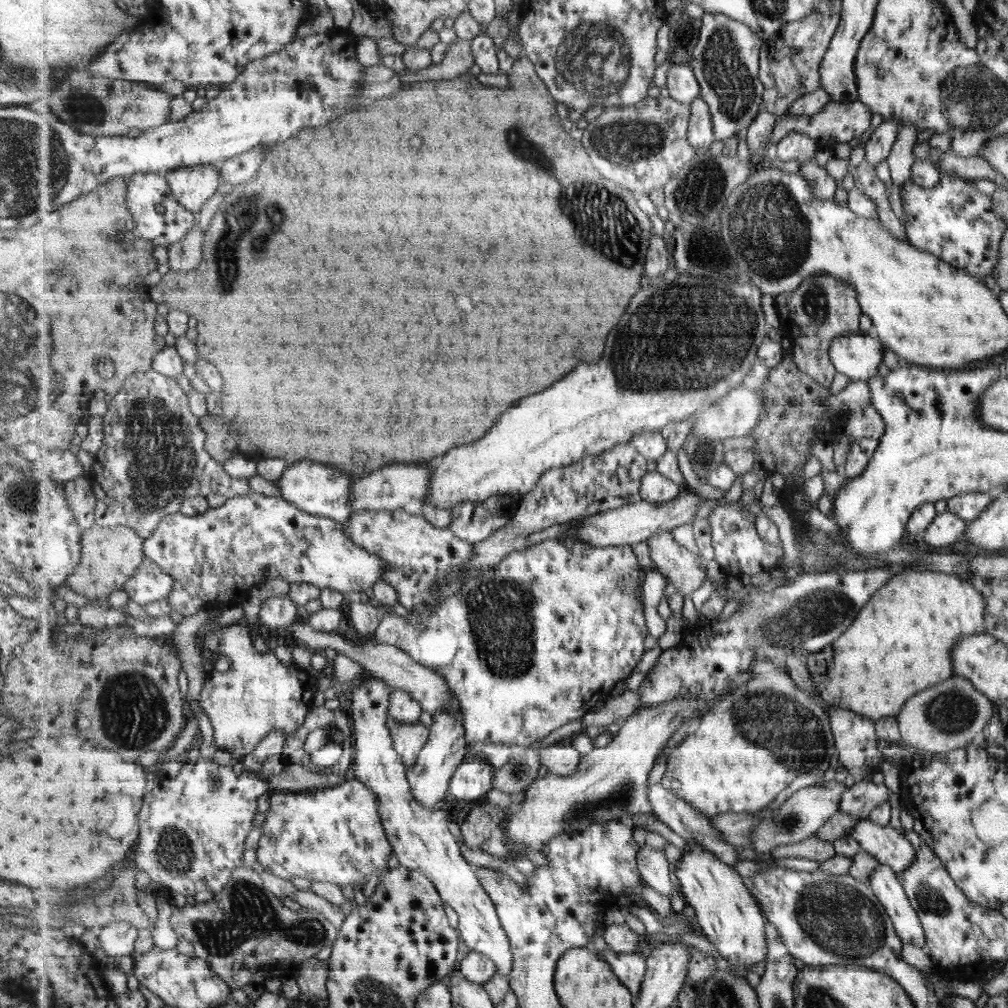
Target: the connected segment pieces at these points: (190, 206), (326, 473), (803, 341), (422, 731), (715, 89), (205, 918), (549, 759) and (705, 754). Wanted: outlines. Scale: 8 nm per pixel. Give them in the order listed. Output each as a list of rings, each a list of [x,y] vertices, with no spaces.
[[[197,165],[173,169],[165,173],[173,196],[187,210],[199,213],[205,202],[222,187],[222,176],[217,165]]]
[[[303,460],[289,465],[281,479],[276,483],[281,487],[281,496],[299,507],[299,510],[318,517],[335,519],[343,524],[351,517],[350,486],[357,476],[341,470],[331,470],[313,460]]]
[[[819,272],[811,278],[806,278],[797,290],[775,297],[774,303],[782,329],[793,340],[790,354],[794,356],[795,362],[802,371],[810,374],[817,382],[829,387],[829,384],[833,384],[833,378],[838,372],[834,362],[831,362],[830,359],[832,341],[837,337],[860,334],[859,320],[864,311],[858,299],[858,291],[850,282],[839,280],[828,272]]]
[[[389,716],[387,726],[394,737],[394,747],[402,755],[404,762],[410,767],[416,763],[417,757],[424,749],[430,735],[430,727],[403,723]]]
[[[723,13],[705,14],[691,64],[699,78],[701,97],[709,103],[715,136],[722,142],[739,131],[747,130],[764,109],[765,84],[760,78],[760,62],[765,55],[765,47],[766,39],[745,23]]]
[[[243,866],[213,900],[183,908],[171,905],[169,922],[178,936],[187,938],[195,946],[196,956],[207,960],[232,989],[262,984],[270,975],[294,978],[301,964],[338,937],[337,928],[325,915],[307,908],[293,912],[269,890],[268,882],[265,875]]]
[[[560,743],[537,750],[541,762],[549,772],[559,776],[572,776],[577,772],[582,753],[572,745],[564,746]]]
[[[757,655],[753,677],[747,683],[731,690],[701,718],[694,735],[687,737],[673,749],[662,784],[679,798],[691,803],[710,818],[723,813],[753,813],[763,810],[779,798],[779,794],[795,780],[795,770],[828,774],[831,759],[836,758],[837,747],[830,716],[807,692],[797,686],[785,660],[773,660]]]

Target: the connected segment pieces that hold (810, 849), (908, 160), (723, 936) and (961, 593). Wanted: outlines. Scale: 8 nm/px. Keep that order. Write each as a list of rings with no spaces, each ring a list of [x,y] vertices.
[[[817,834],[793,844],[776,846],[773,851],[775,859],[791,858],[793,856],[807,858],[807,860],[816,860],[819,863],[824,863],[837,854],[839,852],[836,850],[835,843],[826,841],[818,837]]]
[[[912,124],[901,125],[896,140],[891,145],[886,162],[890,170],[890,181],[895,185],[903,184],[910,178],[910,168],[914,163],[913,146],[915,142],[916,128]]]
[[[685,838],[688,843],[688,851],[685,851],[678,864],[674,866],[674,878],[679,882],[687,903],[694,909],[697,923],[708,941],[716,948],[717,952],[727,959],[732,966],[732,971],[741,976],[749,974],[749,966],[767,959],[769,946],[767,946],[767,934],[765,934],[766,916],[759,906],[749,888],[743,884],[743,876],[735,870],[733,865],[727,864],[715,854],[710,853],[700,842]]]
[[[901,569],[859,611],[858,617],[831,646],[835,654],[817,658],[813,680],[824,702],[841,706],[871,720],[897,716],[901,704],[919,690],[954,675],[951,650],[959,638],[984,632],[986,601],[965,580],[937,571]]]

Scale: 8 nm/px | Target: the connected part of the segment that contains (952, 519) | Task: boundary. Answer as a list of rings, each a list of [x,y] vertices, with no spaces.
[[[945,510],[935,515],[923,532],[923,541],[931,548],[946,547],[963,533],[963,521]]]

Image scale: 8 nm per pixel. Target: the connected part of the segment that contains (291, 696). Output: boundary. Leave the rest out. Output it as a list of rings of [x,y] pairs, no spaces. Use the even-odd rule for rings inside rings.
[[[262,601],[260,605],[260,610],[257,614],[258,623],[263,628],[264,632],[263,633],[264,644],[268,648],[265,653],[258,652],[257,650],[255,650],[255,648],[253,648],[253,641],[255,639],[255,636],[252,629],[250,629],[250,627],[248,627],[247,624],[239,624],[239,625],[235,624],[233,626],[228,626],[227,628],[217,628],[211,630],[205,629],[204,632],[202,633],[201,646],[203,648],[209,649],[210,651],[214,650],[220,651],[223,655],[226,655],[230,658],[230,662],[232,665],[231,668],[224,673],[216,673],[216,672],[209,673],[209,679],[204,684],[199,699],[199,703],[202,706],[202,710],[204,714],[207,716],[213,730],[212,737],[216,750],[213,753],[213,755],[210,757],[211,761],[215,762],[216,764],[221,764],[223,766],[228,766],[228,765],[232,766],[236,762],[242,761],[245,755],[252,754],[255,748],[257,748],[257,745],[267,736],[267,734],[273,732],[274,730],[284,730],[286,732],[286,738],[287,738],[291,733],[294,733],[295,730],[297,730],[306,721],[307,713],[309,713],[314,706],[313,698],[315,698],[315,693],[317,692],[318,689],[317,687],[318,678],[316,677],[316,674],[313,671],[308,672],[307,670],[302,670],[299,667],[297,667],[295,664],[287,666],[287,662],[283,662],[283,658],[277,658],[277,656],[275,656],[275,654],[273,653],[273,649],[276,646],[280,645],[285,646],[285,644],[279,644],[279,638],[283,638],[283,642],[287,642],[285,638],[291,638],[291,640],[295,639],[295,642],[297,642],[297,639],[291,635],[291,632],[288,630],[287,626],[281,626],[281,628],[271,628],[271,626],[267,626],[265,622],[262,622],[261,610],[263,610],[263,608],[265,608],[265,601]]]

